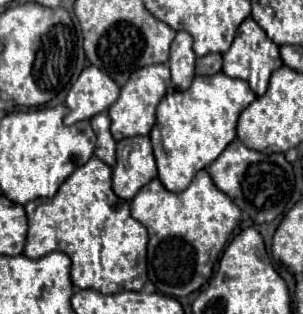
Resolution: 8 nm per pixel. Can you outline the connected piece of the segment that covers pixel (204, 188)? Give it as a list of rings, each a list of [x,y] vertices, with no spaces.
[[[199,171],[193,179],[193,183],[181,191],[181,193],[171,193],[163,187],[159,179],[149,181],[131,201],[131,215],[141,221],[147,231],[149,231],[149,245],[147,245],[147,263],[149,263],[149,279],[155,283],[155,287],[171,297],[185,297],[197,289],[201,289],[211,273],[213,267],[219,259],[219,255],[225,249],[225,243],[233,229],[241,221],[241,209],[223,193],[217,189],[213,179],[209,177],[207,171]]]

